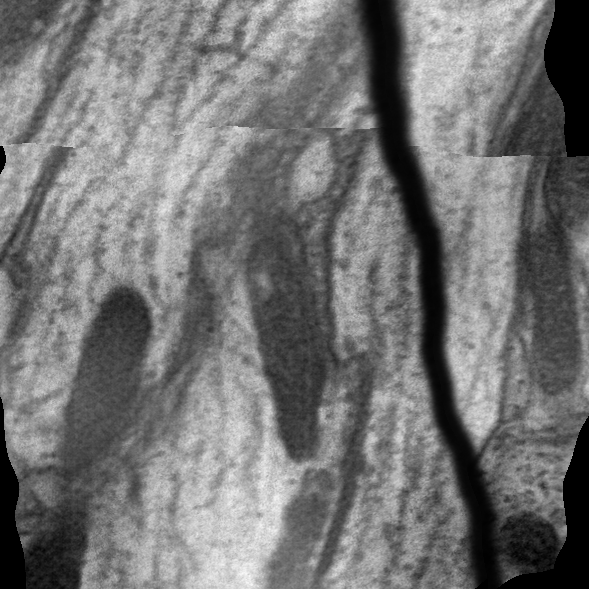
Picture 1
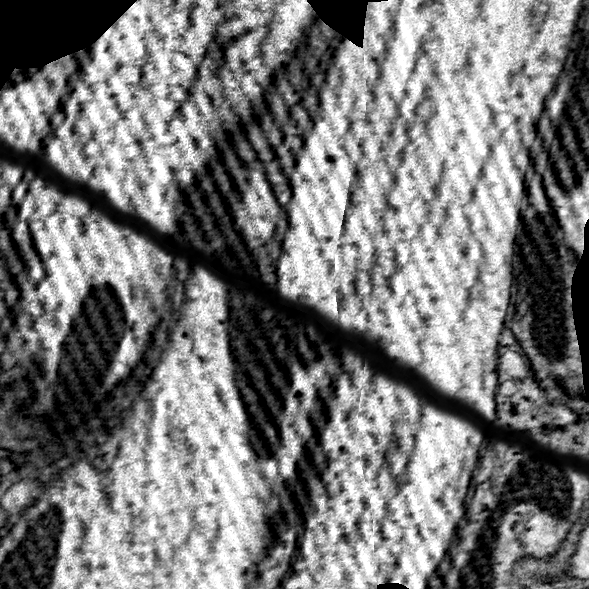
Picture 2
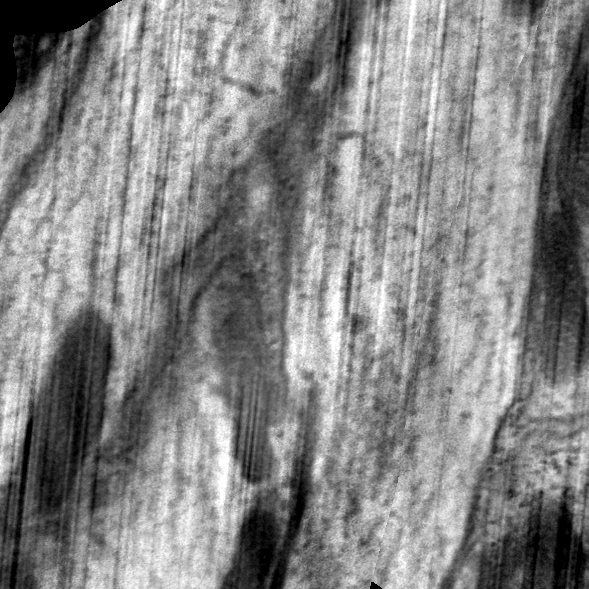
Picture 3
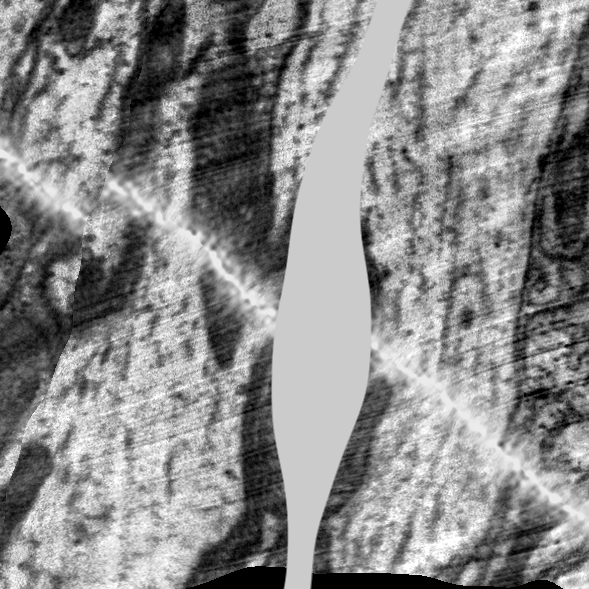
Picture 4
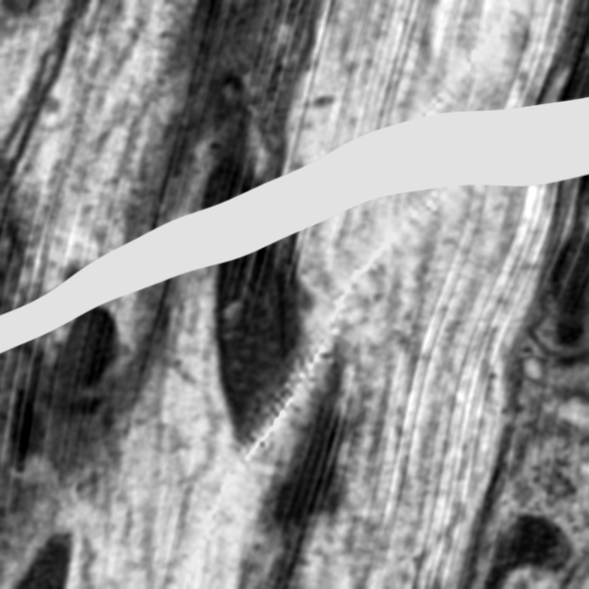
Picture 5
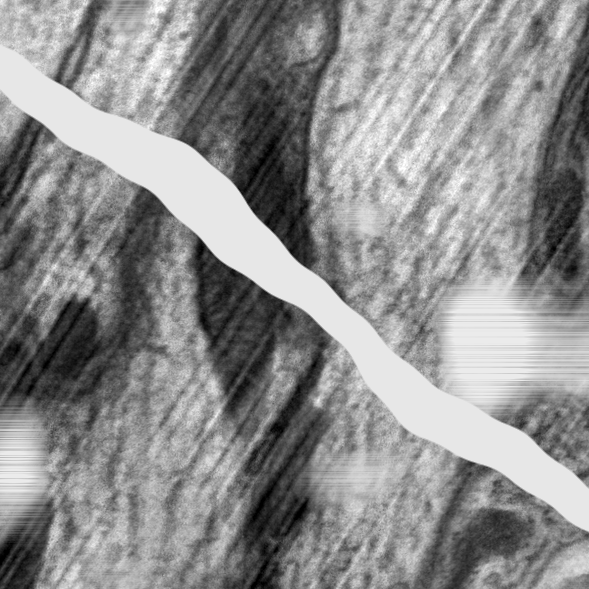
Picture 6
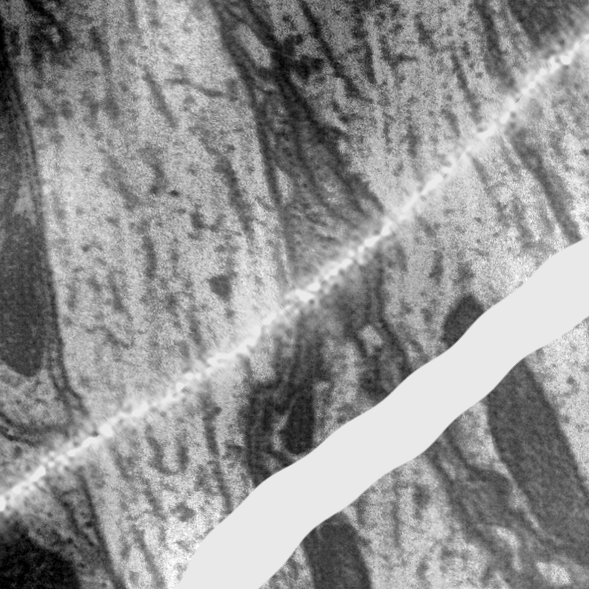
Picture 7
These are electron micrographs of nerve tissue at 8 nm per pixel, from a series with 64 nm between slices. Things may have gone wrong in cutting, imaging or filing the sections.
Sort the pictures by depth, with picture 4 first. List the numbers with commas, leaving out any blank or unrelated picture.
4, 6, 5, 2, 1, 3, 7

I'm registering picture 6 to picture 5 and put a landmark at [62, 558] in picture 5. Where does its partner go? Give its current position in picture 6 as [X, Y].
[40, 525]

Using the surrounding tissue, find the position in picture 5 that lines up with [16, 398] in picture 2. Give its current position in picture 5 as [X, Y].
[14, 425]

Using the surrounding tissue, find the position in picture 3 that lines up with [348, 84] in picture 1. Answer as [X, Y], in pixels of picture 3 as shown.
[320, 110]

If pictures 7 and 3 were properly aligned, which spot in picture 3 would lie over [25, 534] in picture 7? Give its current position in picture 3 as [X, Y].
[542, 532]

